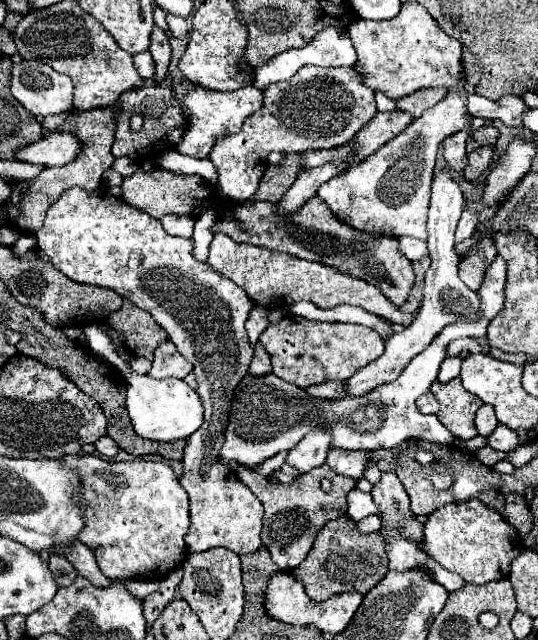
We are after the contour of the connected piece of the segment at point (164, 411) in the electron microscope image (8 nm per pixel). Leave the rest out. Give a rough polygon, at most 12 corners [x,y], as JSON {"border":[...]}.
{"border":[[99,326],[89,348],[127,382],[125,408],[137,436],[191,436],[201,398],[183,380],[135,374]]}

